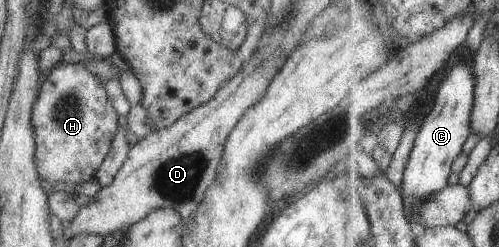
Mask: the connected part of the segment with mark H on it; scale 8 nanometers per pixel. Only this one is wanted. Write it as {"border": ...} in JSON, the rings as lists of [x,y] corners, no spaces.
{"border":[[[64,60],[60,66],[53,64],[30,112],[38,176],[48,184],[64,182],[67,191],[75,184],[92,180],[116,134],[118,117],[104,86],[86,66],[66,64]]]}

